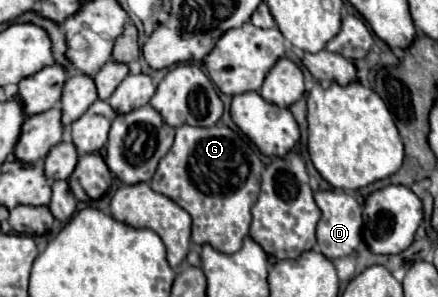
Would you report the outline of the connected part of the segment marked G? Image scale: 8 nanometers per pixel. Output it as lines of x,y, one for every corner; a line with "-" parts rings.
185,124
175,130
175,142
167,156
161,158
149,184
155,192
165,194
191,214
193,242
211,244
219,252
233,254
249,234
251,208
259,196
261,172
263,162
241,132
233,132
227,126
193,128

